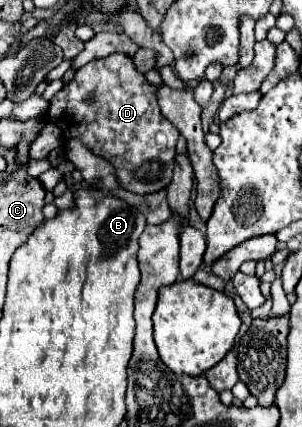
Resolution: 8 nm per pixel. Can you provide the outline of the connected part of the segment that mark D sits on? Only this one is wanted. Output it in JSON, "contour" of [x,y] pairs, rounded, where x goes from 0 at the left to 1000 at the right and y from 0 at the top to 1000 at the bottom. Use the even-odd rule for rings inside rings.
{"contour":[[[374,124],[255,162],[242,190],[169,232],[156,283],[202,297],[215,326],[255,321],[315,363],[361,372],[387,391],[401,438],[421,447],[513,452],[573,419],[593,307],[540,274],[513,232],[513,199],[487,194],[414,124]],[[295,222],[308,222],[308,241],[281,246],[275,237]]]}

